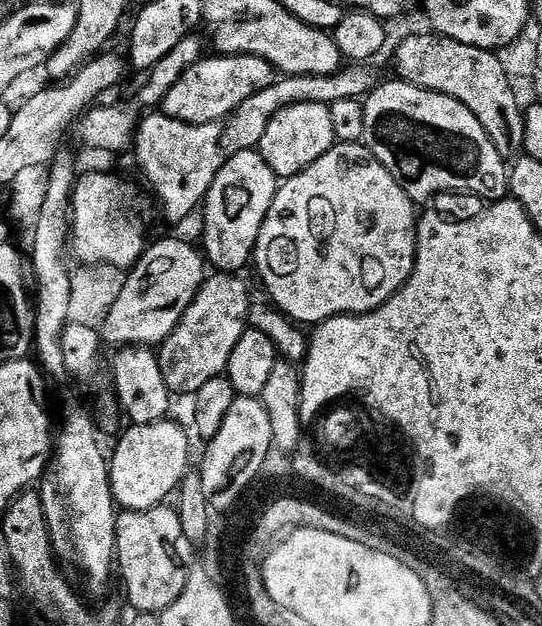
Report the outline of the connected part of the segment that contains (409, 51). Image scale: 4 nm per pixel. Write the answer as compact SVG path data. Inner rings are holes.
M431 31L426 32L420 37L407 37L400 43L399 50L395 53L395 69L399 72L396 73L398 80L457 99L457 103L461 103L475 116L477 123L481 123L485 135L489 135L493 147L497 147L497 151L504 159L518 158L525 149L525 119L523 118L525 109L517 103L517 95L513 87L509 85L504 68L501 67L498 52L478 49L442 35L436 35Z

